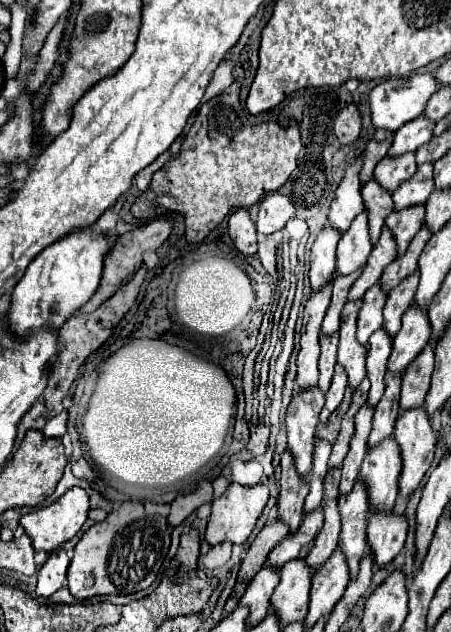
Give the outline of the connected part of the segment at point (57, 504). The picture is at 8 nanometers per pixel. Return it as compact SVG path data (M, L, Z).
M72 487L70 491L66 491L58 501L54 501L48 507L42 507L38 511L32 511L28 515L22 515L20 525L26 529L26 533L32 539L32 545L36 551L54 551L58 549L62 543L70 541L84 525L84 521L88 519L88 495L82 487Z

